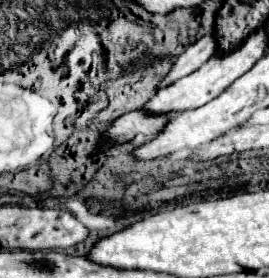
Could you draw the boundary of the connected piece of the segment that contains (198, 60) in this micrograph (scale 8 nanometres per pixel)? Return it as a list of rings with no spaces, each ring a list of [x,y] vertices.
[[[206,35],[202,37],[202,41],[196,41],[194,45],[190,45],[190,49],[186,49],[186,53],[182,53],[182,57],[178,57],[172,63],[170,73],[158,83],[158,89],[164,89],[172,83],[176,83],[178,79],[194,73],[196,69],[200,69],[210,57],[214,55],[214,37]]]

